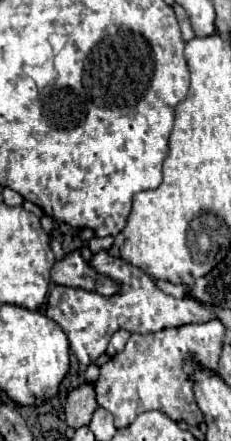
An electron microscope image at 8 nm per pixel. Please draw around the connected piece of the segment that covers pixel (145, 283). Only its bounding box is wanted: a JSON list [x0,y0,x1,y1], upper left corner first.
[45,251,215,365]

